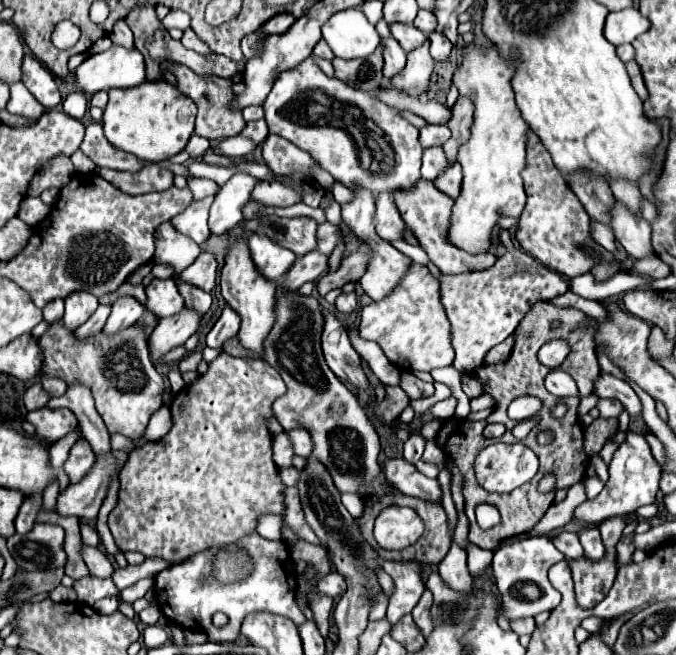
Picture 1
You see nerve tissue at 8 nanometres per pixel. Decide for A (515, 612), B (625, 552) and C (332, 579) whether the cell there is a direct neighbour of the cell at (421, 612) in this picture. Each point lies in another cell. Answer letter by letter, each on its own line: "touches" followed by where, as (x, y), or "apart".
A: apart
B: apart
C: apart

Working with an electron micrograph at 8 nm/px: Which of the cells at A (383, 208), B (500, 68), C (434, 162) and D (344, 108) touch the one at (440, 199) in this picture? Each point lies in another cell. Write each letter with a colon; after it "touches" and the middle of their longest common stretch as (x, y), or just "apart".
A: touches (398, 210)
B: touches (456, 246)
C: touches (427, 179)
D: touches (406, 187)

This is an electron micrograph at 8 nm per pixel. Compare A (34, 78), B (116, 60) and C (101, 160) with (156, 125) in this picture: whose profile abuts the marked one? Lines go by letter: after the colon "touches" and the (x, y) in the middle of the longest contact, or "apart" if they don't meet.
A: apart
B: touches (127, 88)
C: touches (119, 149)

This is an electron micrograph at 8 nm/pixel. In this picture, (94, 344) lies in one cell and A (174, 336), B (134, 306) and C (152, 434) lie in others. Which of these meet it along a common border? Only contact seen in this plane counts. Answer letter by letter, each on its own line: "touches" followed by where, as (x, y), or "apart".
A: touches (150, 352)
B: touches (119, 330)
C: touches (150, 418)

